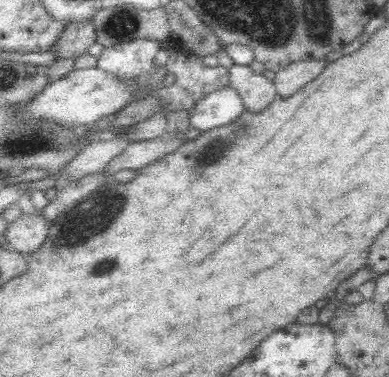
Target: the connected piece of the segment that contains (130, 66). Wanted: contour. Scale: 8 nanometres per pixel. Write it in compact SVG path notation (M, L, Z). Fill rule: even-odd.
M145 38L113 43L104 47L96 67L118 73L123 79L147 73L160 48L159 42Z

